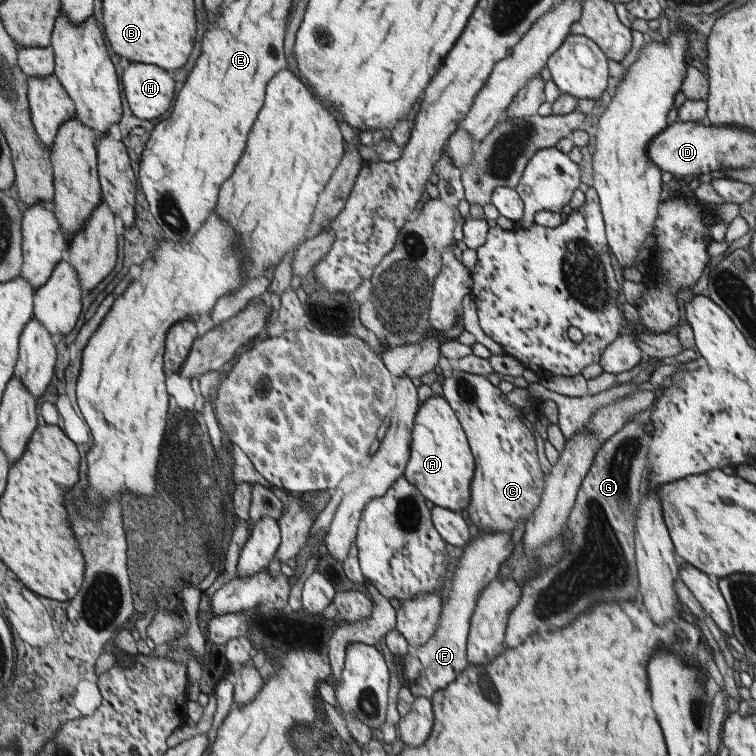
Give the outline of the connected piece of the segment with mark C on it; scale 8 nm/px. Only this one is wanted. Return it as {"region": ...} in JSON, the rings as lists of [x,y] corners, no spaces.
{"region":[[[454,369],[446,375],[442,388],[443,397],[455,410],[476,458],[472,498],[467,510],[470,520],[479,530],[512,533],[518,520],[528,520],[541,505],[544,472],[538,464],[538,440],[524,426],[520,412],[506,395],[485,376]]]}

